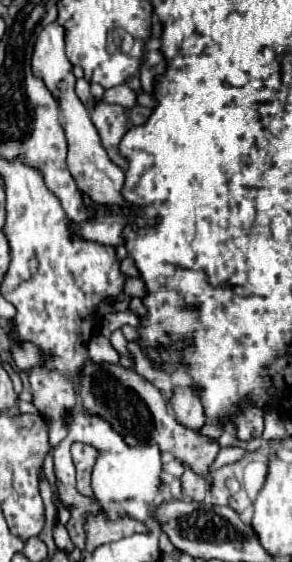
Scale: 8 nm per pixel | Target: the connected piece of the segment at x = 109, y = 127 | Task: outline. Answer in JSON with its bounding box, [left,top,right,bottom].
[91,103,129,171]

